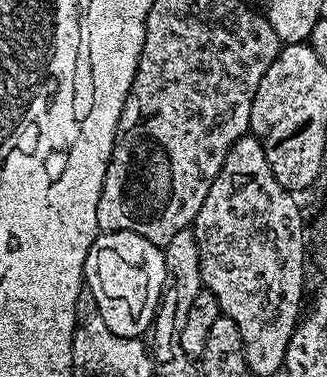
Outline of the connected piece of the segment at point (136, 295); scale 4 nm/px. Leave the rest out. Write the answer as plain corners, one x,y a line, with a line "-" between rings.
131,231
101,232
88,249
84,265
84,283
92,297
96,297
96,315
103,319
104,325
112,334
132,339
145,336
151,330
154,317
158,313
158,305
162,302
162,289
166,286
165,250

